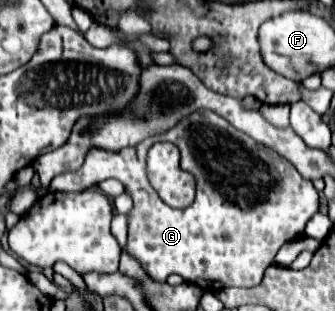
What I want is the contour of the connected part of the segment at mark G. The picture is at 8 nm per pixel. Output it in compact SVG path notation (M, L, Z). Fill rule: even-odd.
M210 110L194 112L188 118L180 120L176 128L168 130L166 134L152 136L132 148L124 148L118 152L90 150L90 156L86 156L82 168L74 172L74 184L66 184L66 192L82 192L96 182L108 178L120 180L134 200L134 208L128 214L130 226L126 252L140 262L140 266L144 268L144 272L148 272L148 276L152 276L152 280L164 282L170 274L180 274L186 282L192 282L206 292L218 292L220 288L228 286L250 288L260 284L264 270L274 264L274 256L280 246L300 238L304 234L306 222L318 212L318 192L310 180L304 180L298 170L278 152L254 142L250 136L232 128L224 118ZM162 140L178 146L180 168L194 174L196 178L196 200L184 210L176 210L164 204L148 180L146 154L154 142Z

